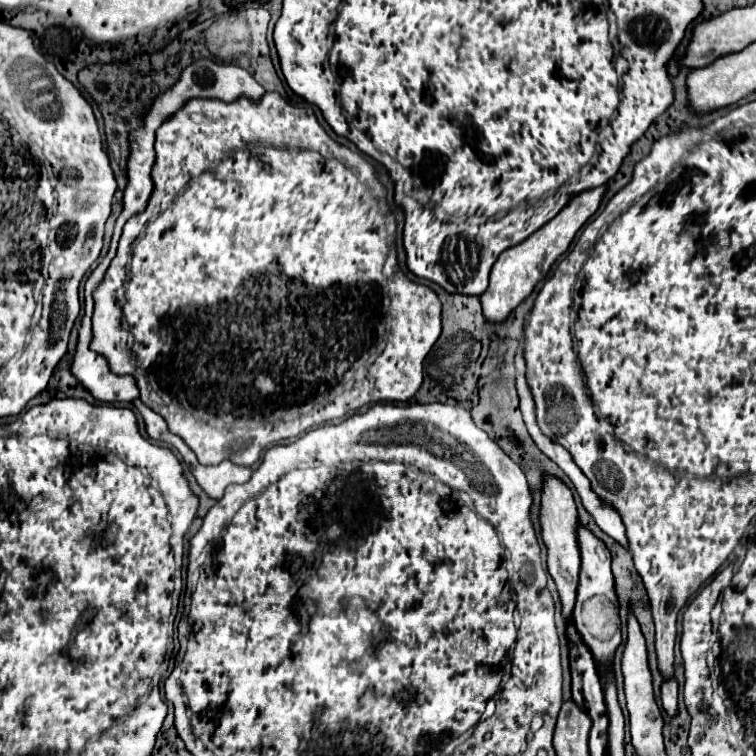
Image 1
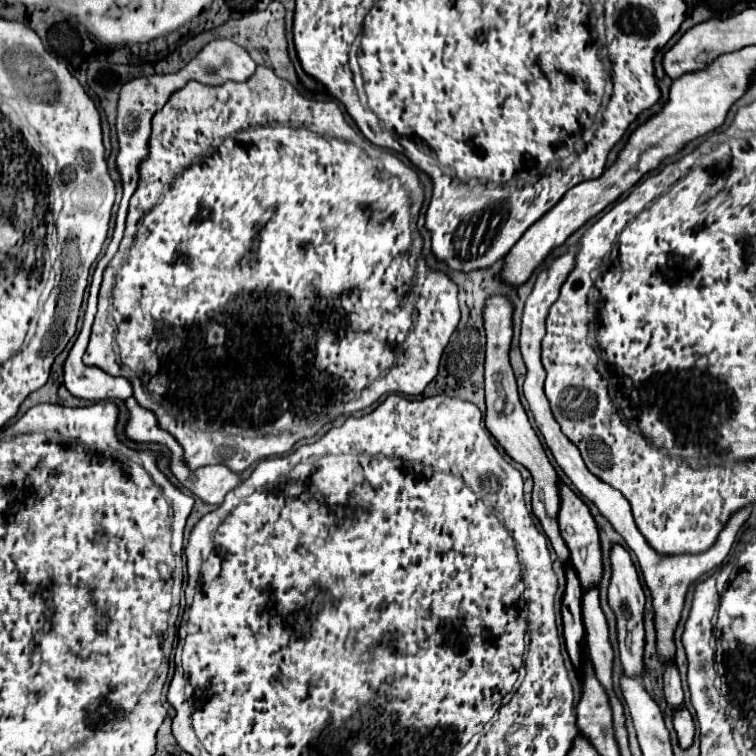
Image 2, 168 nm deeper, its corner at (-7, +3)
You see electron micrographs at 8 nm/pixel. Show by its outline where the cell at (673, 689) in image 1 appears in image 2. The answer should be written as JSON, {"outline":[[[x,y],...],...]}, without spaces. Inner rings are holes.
{"outline":[[[687,709],[675,711],[673,713],[673,723],[675,723],[677,737],[679,737],[679,747],[689,749],[693,745],[693,737],[695,737],[695,725],[693,725],[693,719],[691,719],[689,711]]]}

